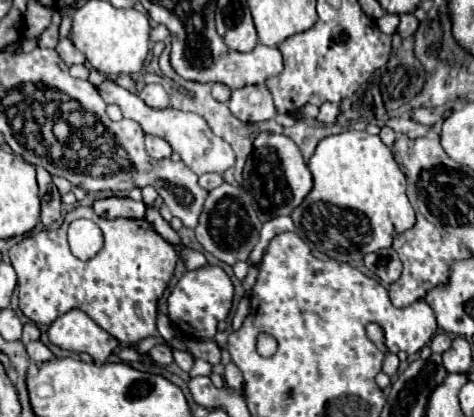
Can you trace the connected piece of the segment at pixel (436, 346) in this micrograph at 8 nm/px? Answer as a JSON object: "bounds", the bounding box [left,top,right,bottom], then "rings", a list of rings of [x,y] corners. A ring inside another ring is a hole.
{"bounds":[430,332,452,352],"rings":[[[438,332],[434,338],[432,338],[432,342],[430,342],[430,348],[432,348],[432,352],[446,352],[448,348],[450,348],[450,344],[452,344],[452,338],[446,334],[446,332]]]}

